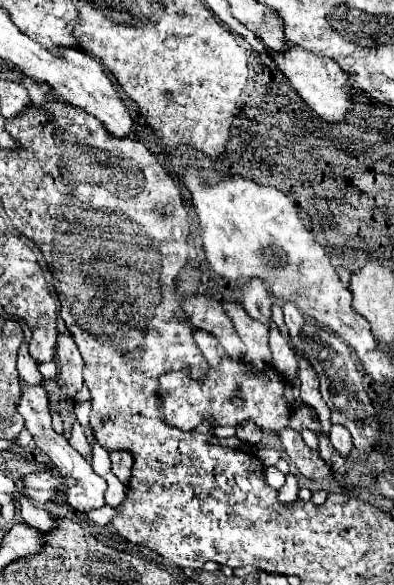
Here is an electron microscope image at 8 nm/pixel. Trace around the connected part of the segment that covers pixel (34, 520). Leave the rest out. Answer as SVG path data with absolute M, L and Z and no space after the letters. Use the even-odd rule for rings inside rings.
M18 499L20 501L20 513L22 513L22 519L26 525L38 529L38 531L50 531L54 527L54 521L52 521L52 515L40 507L36 507L32 501L26 501L26 499Z

